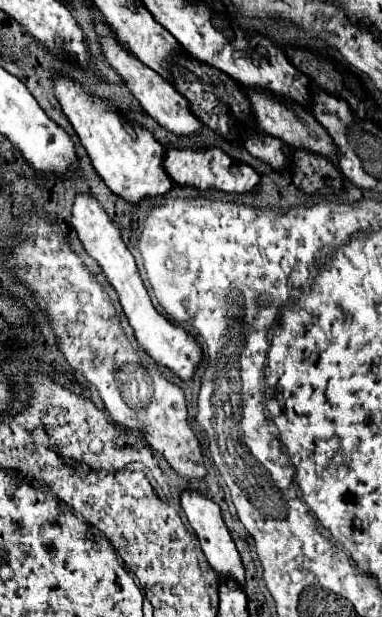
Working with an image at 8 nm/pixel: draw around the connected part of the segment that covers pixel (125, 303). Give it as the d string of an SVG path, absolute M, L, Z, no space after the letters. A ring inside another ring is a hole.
M75 194L71 224L77 230L85 250L99 262L99 266L103 268L107 280L111 282L111 286L119 294L121 306L125 310L125 316L129 318L129 324L133 326L135 336L137 336L139 344L143 346L143 350L151 358L161 358L161 364L171 368L181 380L189 380L193 376L193 372L195 372L195 366L201 362L201 346L197 344L197 340L189 332L185 332L177 324L171 324L163 314L159 314L155 310L155 306L151 304L149 294L147 294L147 290L143 286L143 280L139 278L139 270L135 266L133 254L125 246L117 224L113 224L113 220L107 216L105 208L97 202L95 196L91 196L91 194Z

